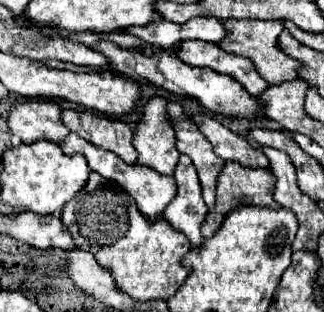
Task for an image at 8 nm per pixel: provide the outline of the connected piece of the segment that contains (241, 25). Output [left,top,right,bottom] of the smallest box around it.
[222,19,298,85]

